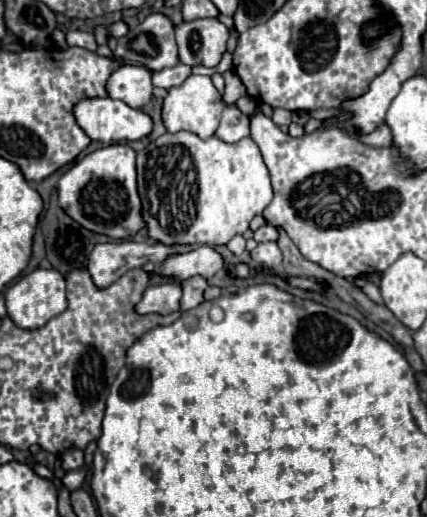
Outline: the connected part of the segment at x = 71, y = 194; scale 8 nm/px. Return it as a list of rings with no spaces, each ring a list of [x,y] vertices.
[[[114,143],[96,149],[76,161],[58,181],[58,203],[82,227],[108,235],[112,239],[128,239],[142,229],[140,201],[136,191],[136,153],[126,143]]]

